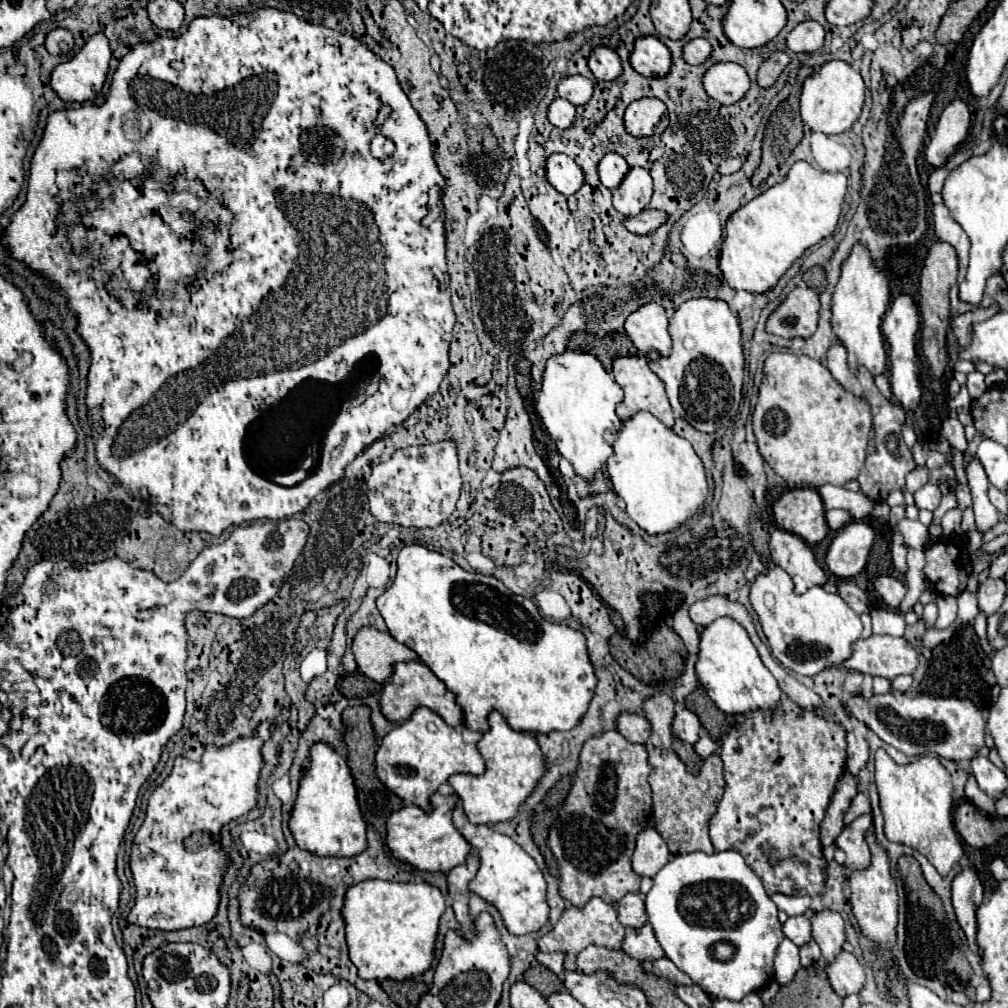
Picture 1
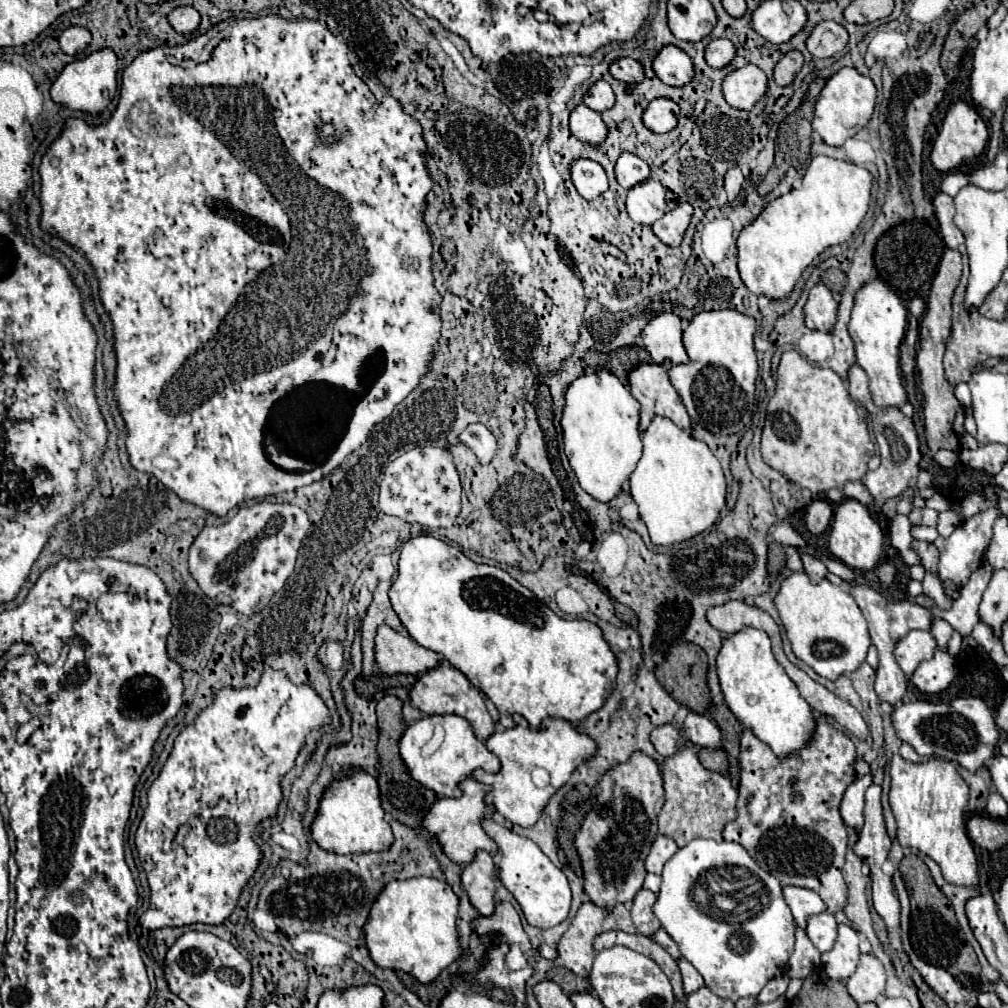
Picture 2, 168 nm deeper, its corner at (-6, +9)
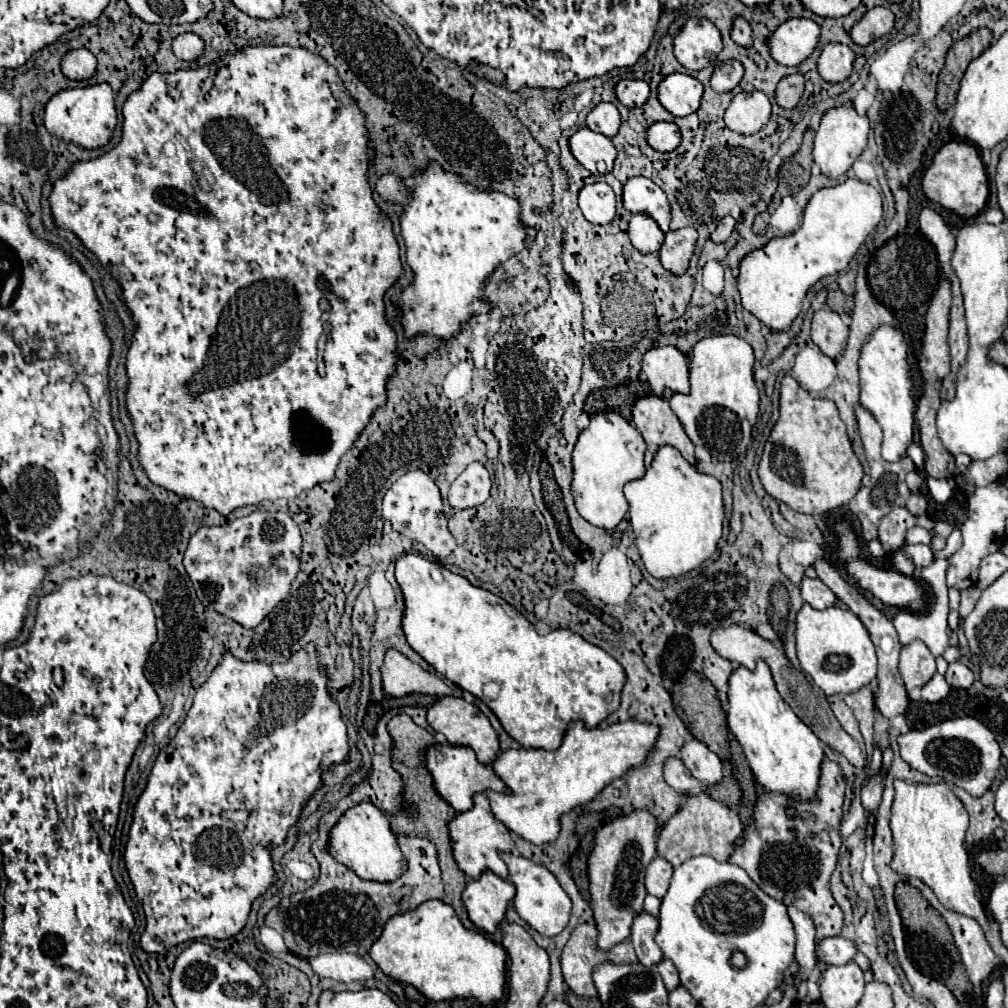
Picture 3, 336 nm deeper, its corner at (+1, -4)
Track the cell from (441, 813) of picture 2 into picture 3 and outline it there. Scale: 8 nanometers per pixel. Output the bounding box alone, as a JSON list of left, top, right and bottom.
[449,794,513,878]

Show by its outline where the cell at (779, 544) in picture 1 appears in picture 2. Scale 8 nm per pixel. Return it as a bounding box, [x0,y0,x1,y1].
[802,551,828,583]

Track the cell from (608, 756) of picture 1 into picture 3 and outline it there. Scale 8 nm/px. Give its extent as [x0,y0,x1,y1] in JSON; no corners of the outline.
[587,810,657,950]

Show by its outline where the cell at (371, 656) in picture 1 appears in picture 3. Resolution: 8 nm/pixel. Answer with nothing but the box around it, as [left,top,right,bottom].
[381,648,455,696]

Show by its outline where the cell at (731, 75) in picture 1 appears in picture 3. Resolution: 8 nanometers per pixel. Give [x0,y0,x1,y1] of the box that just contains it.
[725,92,771,134]

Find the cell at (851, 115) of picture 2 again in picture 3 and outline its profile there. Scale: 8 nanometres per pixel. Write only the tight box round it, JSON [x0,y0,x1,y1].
[813,102,869,178]

